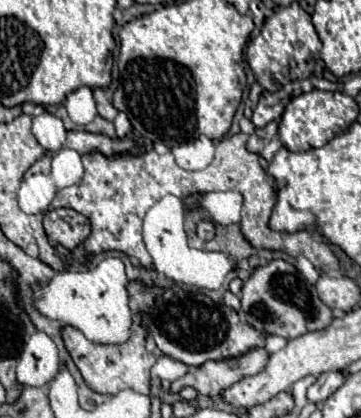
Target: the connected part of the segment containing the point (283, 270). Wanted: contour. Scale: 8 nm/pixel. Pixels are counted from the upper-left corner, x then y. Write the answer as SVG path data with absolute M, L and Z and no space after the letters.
M276 259L266 267L258 267L242 287L242 311L244 321L262 329L268 335L278 335L284 339L300 337L308 331L326 329L334 319L332 309L324 305L316 293L316 287L310 285L294 265Z

